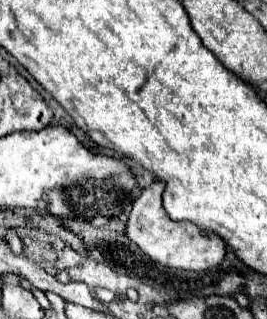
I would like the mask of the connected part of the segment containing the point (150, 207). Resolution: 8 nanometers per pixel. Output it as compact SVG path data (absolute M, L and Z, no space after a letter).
M154 181L150 187L146 187L140 193L140 197L134 201L132 211L130 211L130 219L126 225L126 237L134 245L138 245L138 249L146 253L152 261L168 269L204 273L204 271L218 267L226 255L224 241L218 235L198 229L194 223L172 221L162 207L162 191L164 191L164 183Z

